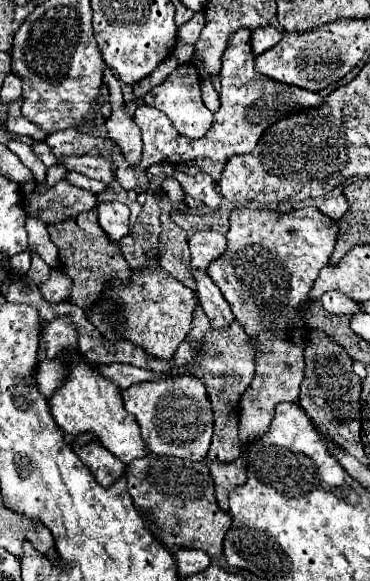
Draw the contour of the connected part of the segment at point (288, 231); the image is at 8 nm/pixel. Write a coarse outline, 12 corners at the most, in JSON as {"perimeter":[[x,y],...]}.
{"perimeter":[[238,208],[208,276],[258,340],[240,446],[298,400],[298,308],[338,222]]}

